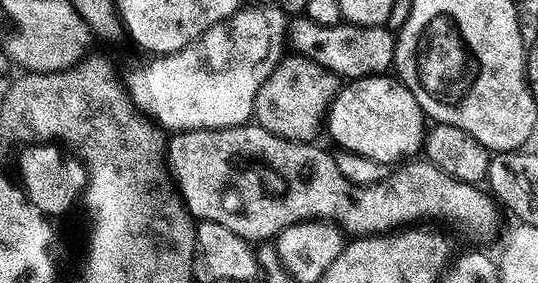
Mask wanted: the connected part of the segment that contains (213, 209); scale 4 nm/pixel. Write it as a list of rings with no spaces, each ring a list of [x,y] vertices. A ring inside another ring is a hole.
[[[246,123],[244,125],[232,125],[222,129],[183,129],[174,132],[168,138],[165,146],[165,160],[169,166],[169,175],[173,179],[177,192],[181,194],[181,202],[187,207],[189,216],[197,221],[210,221],[220,223],[222,227],[227,227],[227,231],[235,231],[245,241],[250,243],[269,243],[276,239],[287,227],[291,227],[300,221],[332,221],[338,229],[354,238],[368,237],[370,235],[380,235],[400,230],[402,227],[413,227],[418,223],[429,223],[425,221],[442,221],[445,225],[454,225],[461,233],[466,233],[473,241],[489,241],[497,233],[497,209],[499,205],[496,200],[484,188],[477,185],[468,185],[435,167],[424,159],[413,159],[400,167],[394,168],[388,177],[384,177],[379,183],[374,185],[356,185],[351,183],[351,179],[343,179],[343,174],[339,167],[335,167],[335,159],[330,150],[320,149],[320,144],[308,141],[288,141],[279,135],[271,135],[263,126],[256,123]]]

